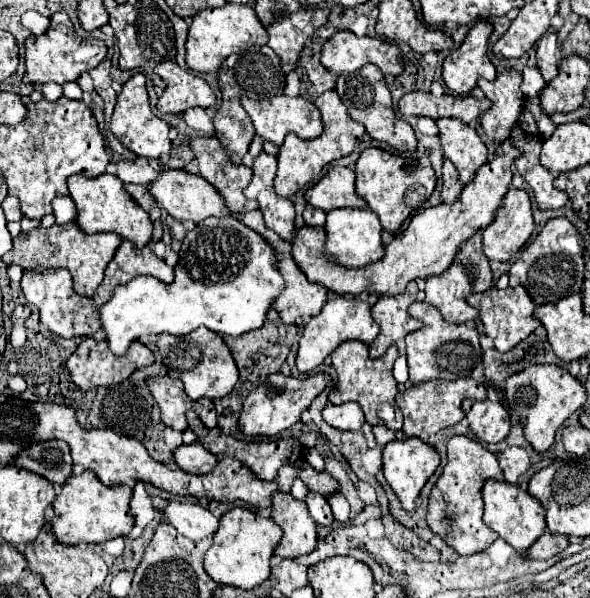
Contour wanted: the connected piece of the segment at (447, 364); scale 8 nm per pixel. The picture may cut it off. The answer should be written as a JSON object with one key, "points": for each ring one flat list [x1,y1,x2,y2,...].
{"points":[[412,303,408,313,422,321,422,329,406,335,406,357,408,357,408,375,412,383,424,383,428,379,462,379,468,377,482,361,482,349,478,341,478,331,468,325,446,323,438,309,428,303]]}

